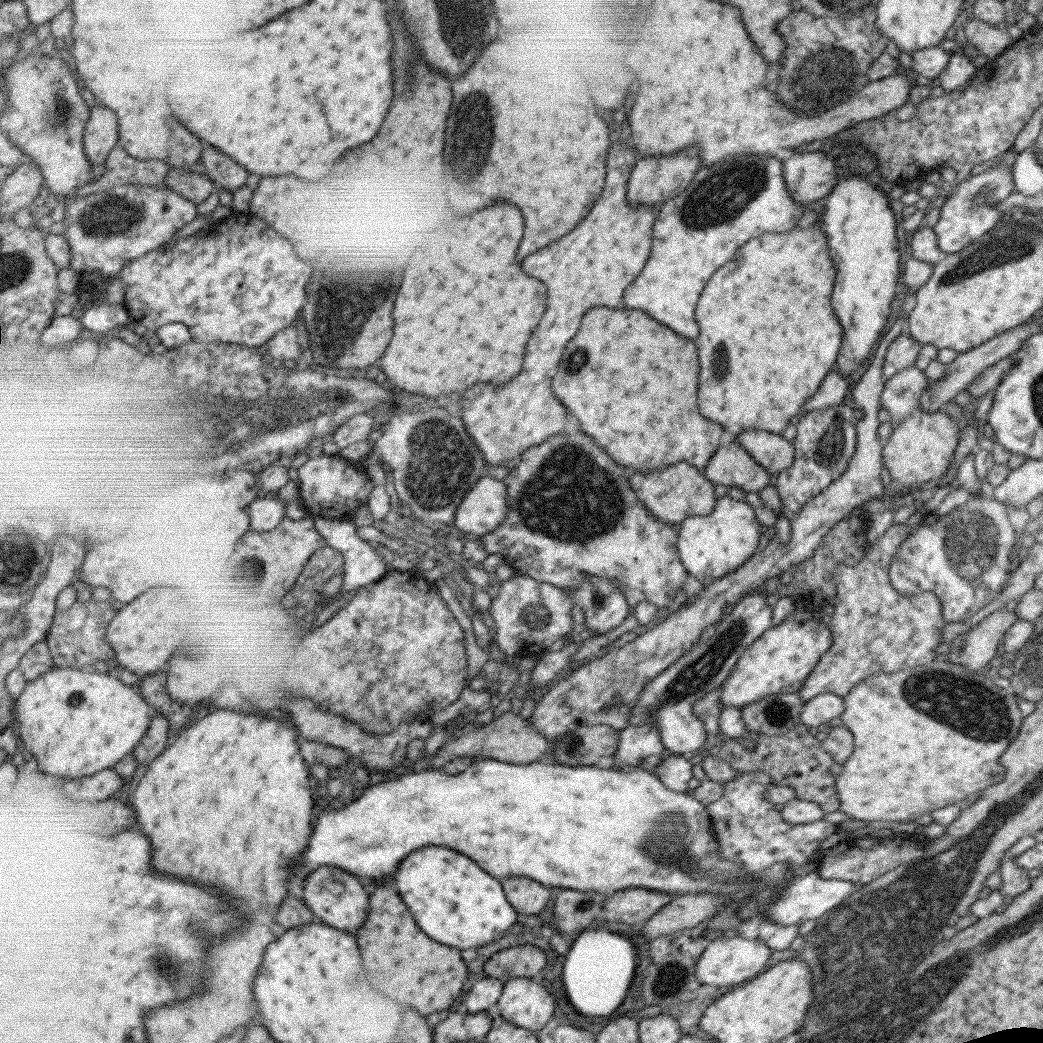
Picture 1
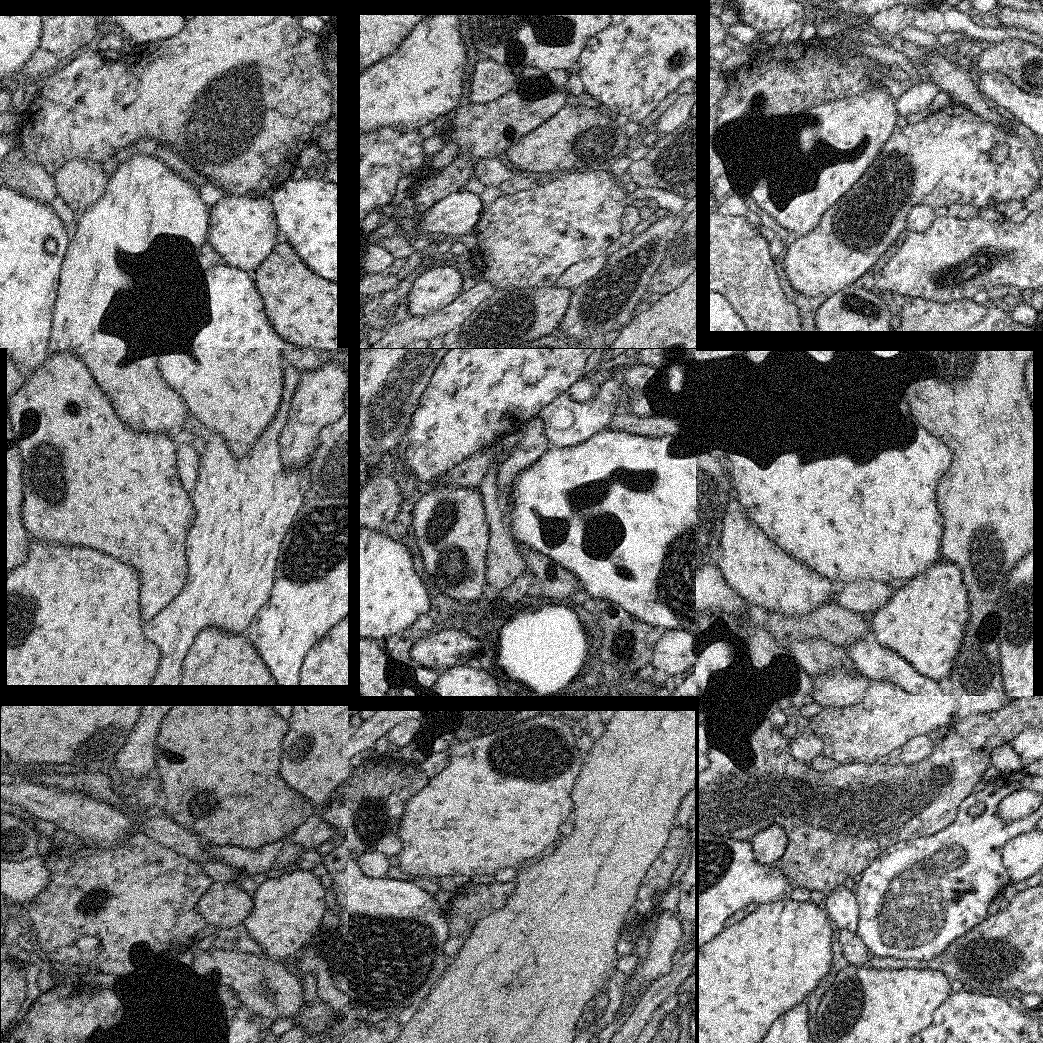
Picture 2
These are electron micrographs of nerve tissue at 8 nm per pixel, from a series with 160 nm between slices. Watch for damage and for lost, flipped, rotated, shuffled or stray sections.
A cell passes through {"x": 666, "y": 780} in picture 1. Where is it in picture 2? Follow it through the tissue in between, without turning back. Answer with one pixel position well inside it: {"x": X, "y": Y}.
{"x": 569, "y": 424}

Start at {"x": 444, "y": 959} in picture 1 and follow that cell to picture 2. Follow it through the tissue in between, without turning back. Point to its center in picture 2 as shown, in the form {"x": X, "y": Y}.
{"x": 313, "y": 312}

